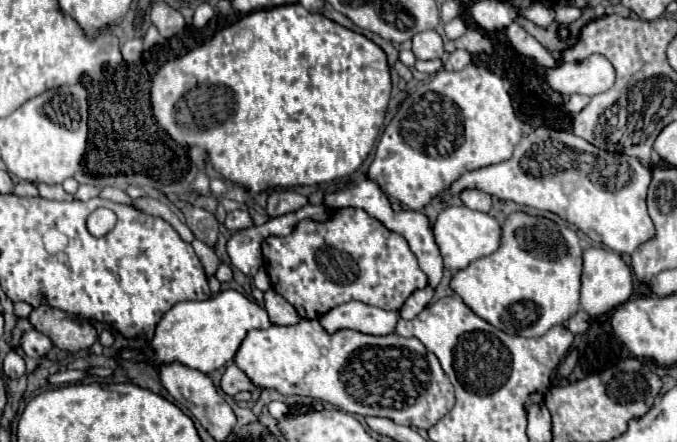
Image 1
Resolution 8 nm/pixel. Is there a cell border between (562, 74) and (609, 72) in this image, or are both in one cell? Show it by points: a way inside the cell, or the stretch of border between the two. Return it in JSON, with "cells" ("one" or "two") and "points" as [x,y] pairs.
{"cells":"one","points":[[585,72]]}

